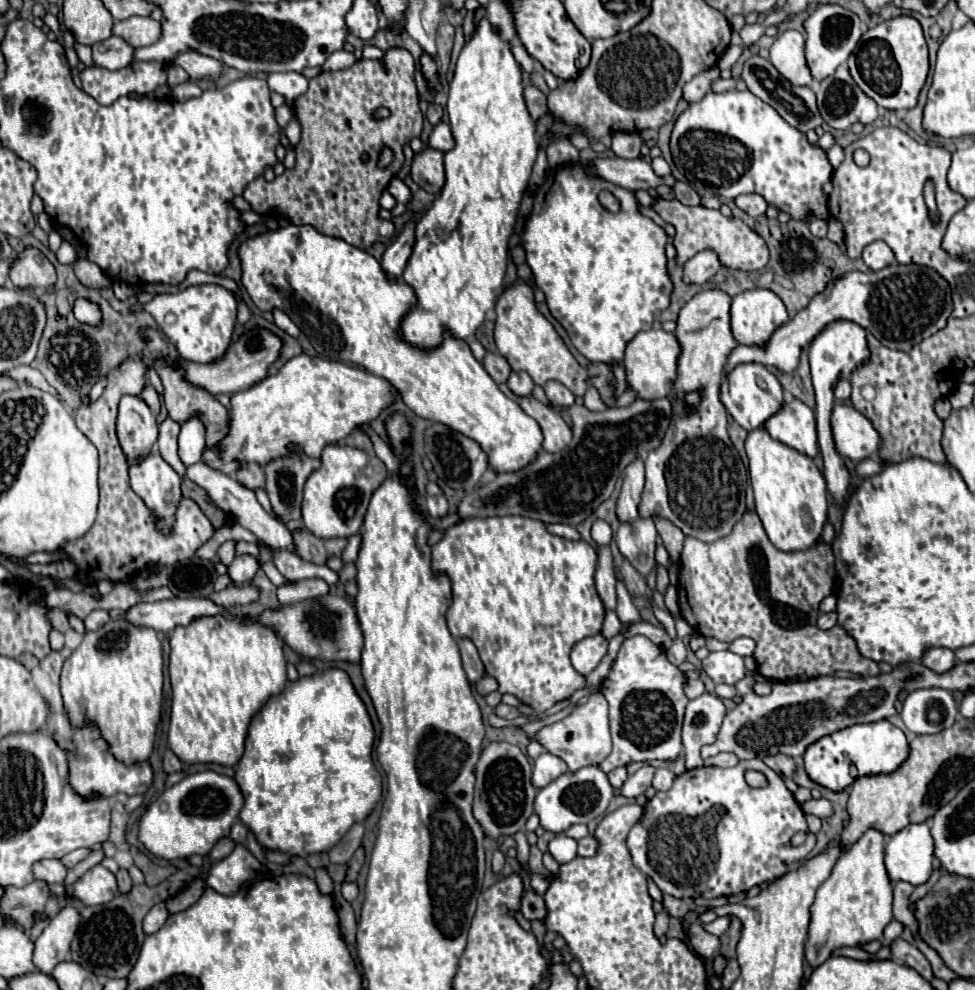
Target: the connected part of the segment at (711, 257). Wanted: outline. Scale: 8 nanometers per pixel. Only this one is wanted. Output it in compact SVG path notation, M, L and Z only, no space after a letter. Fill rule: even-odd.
M703 250L695 254L683 266L683 282L685 284L703 284L721 268L717 254L711 250Z

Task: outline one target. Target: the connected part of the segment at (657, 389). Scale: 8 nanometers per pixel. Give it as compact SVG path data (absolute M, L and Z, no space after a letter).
M651 328L647 332L635 334L635 340L627 344L627 352L623 356L627 388L633 390L641 400L659 400L667 396L673 388L679 352L681 352L679 342L671 332L665 332L661 328Z

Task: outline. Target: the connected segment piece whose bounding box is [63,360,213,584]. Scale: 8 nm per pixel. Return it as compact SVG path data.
M125 360L123 364L119 364L119 368L111 370L101 398L89 406L81 406L75 412L77 428L99 450L101 500L99 500L99 512L95 524L85 536L63 546L63 550L77 564L79 580L85 584L95 584L103 578L111 582L127 582L153 562L155 564L185 562L197 552L197 548L201 548L201 544L205 544L213 536L211 522L201 512L201 508L189 498L181 498L179 508L175 512L175 528L171 530L171 534L159 532L153 512L129 486L129 474L127 474L129 462L127 456L123 456L123 450L115 434L117 404L119 398L125 394L133 394L133 396L141 394L143 386L147 384L147 370L149 366L143 360Z

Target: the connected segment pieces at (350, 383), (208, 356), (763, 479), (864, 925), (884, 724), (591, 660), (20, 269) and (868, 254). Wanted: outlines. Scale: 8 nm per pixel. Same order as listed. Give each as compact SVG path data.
M301 354L287 360L275 376L265 376L259 384L231 394L229 432L217 448L205 448L203 462L209 468L233 476L247 462L263 468L271 460L287 456L291 444L305 456L319 458L327 444L347 438L361 424L377 418L391 402L393 388L387 380L345 366L343 362Z
M217 284L189 286L173 294L157 294L145 310L155 318L161 332L175 344L185 360L211 364L227 352L237 322L237 302L229 290Z
M765 428L749 432L745 450L749 458L749 478L755 492L757 514L771 544L785 552L811 548L827 522L827 488L823 474L809 456L773 440Z
M869 828L837 860L831 876L819 886L811 906L811 924L805 956L815 968L823 964L835 946L857 946L883 936L883 928L893 920L893 884L883 864L885 834Z
M889 720L855 724L851 728L833 732L831 736L823 736L823 740L811 744L811 748L807 748L805 752L805 770L811 780L829 790L845 790L853 784L855 772L857 776L889 774L901 766L901 762L907 758L907 752L909 744L905 740L905 734Z
M599 632L595 636L589 636L587 640L579 640L571 648L571 664L579 674L589 674L599 666L603 656L607 654L607 638Z
M27 246L11 262L9 278L19 288L51 288L55 284L55 268L41 250Z
M873 242L863 250L863 262L877 272L885 266L891 266L895 262L895 254L885 242Z

